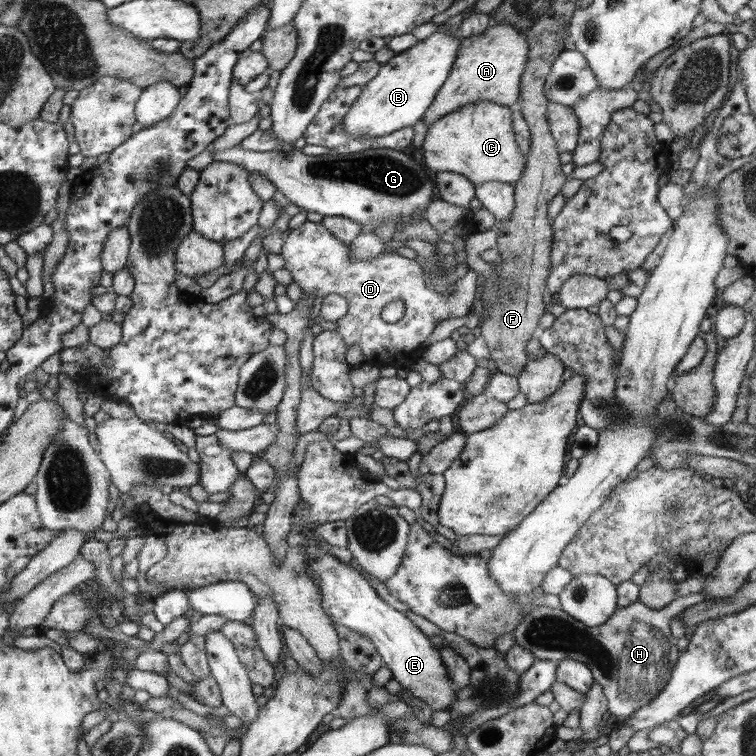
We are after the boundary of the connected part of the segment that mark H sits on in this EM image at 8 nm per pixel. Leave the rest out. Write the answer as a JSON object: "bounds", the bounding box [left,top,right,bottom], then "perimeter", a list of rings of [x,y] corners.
{"bounds":[514,590,706,719],"perimeter":[[[702,590],[690,596],[677,596],[665,608],[650,609],[642,602],[618,608],[606,623],[588,626],[566,614],[562,608],[542,605],[530,611],[514,631],[515,644],[532,652],[536,659],[548,660],[558,665],[562,660],[576,660],[588,666],[596,683],[600,683],[608,699],[607,708],[620,719],[626,719],[636,709],[642,708],[667,686],[668,679],[681,654],[677,638],[670,632],[670,622],[675,616],[700,602],[706,601]]]}

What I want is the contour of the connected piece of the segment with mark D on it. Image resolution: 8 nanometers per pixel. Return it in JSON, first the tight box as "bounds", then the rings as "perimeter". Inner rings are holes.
{"bounds":[280,221,480,370],"perimeter":[[[306,221],[290,231],[280,250],[285,260],[286,270],[291,272],[293,282],[303,290],[307,300],[308,314],[312,314],[313,301],[320,296],[339,294],[349,304],[346,317],[336,322],[337,329],[348,348],[358,344],[369,365],[404,367],[410,370],[420,358],[416,348],[420,348],[434,326],[442,318],[461,318],[472,312],[474,294],[478,290],[476,278],[480,276],[469,269],[463,278],[457,279],[453,290],[443,296],[440,292],[432,292],[426,286],[422,266],[416,259],[404,258],[398,254],[390,254],[389,249],[368,260],[351,260],[349,246],[336,239],[322,225],[322,222]],[[403,300],[404,316],[395,324],[388,324],[381,318],[382,308],[388,302]]]}

